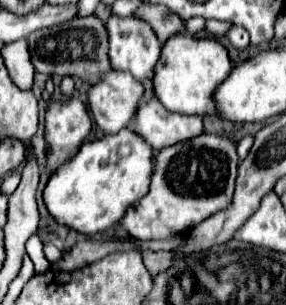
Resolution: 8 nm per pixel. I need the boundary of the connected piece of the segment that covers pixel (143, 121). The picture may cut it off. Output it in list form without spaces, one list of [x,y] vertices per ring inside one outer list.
[[[158,99],[140,103],[138,115],[128,127],[140,133],[156,151],[204,133],[204,123],[200,117],[172,113]]]

